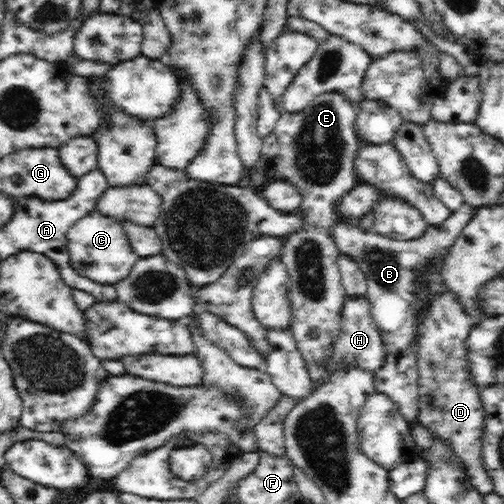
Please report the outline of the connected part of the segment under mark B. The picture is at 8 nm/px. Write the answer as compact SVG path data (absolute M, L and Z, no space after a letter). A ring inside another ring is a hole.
M462 204L462 207L452 213L446 222L439 224L438 227L429 226L425 235L421 239L411 241L400 241L394 237L382 236L372 229L364 229L357 221L347 220L347 217L337 217L333 222L332 228L328 232L332 235L332 240L336 243L336 248L342 255L354 259L358 267L366 275L367 293L365 298L371 304L371 315L377 324L377 328L382 332L383 345L387 352L386 364L382 369L376 371L375 392L386 394L392 398L392 401L398 405L400 415L406 419L406 423L417 420L419 416L419 384L417 382L417 352L414 342L416 342L416 308L420 308L420 295L416 295L416 287L412 287L412 272L424 264L424 260L440 260L440 256L448 254L452 242L460 236L468 220L476 214L477 209L468 204Z

